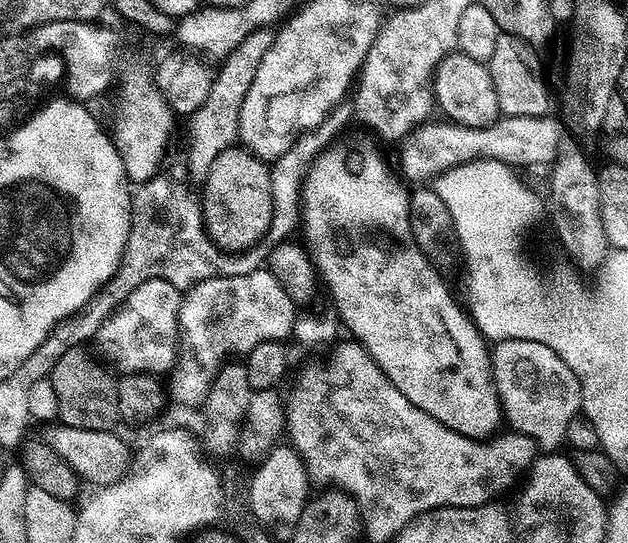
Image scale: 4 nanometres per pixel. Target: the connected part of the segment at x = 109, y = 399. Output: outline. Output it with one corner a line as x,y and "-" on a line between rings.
80,345
71,347
71,351
63,351
59,363
55,363
48,375
51,387
55,387
55,399
59,399
57,415
60,424
67,427
83,427
87,431
112,430
121,416
117,377
109,374
87,350
85,345

